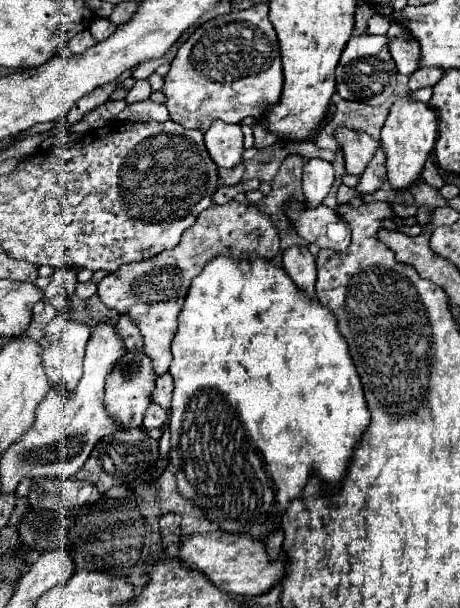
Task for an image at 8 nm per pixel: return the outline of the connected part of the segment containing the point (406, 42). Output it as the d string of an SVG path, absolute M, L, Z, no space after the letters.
M404 34L404 36L398 36L398 38L390 38L388 40L388 48L390 48L390 54L392 54L400 74L412 74L414 70L418 70L420 46L410 34Z

